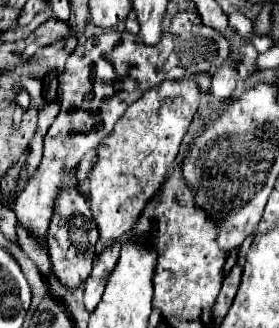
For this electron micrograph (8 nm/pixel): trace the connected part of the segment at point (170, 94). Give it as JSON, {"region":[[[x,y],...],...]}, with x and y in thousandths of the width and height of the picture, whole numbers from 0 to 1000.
{"region":[[[685,238],[642,250],[591,244],[470,317],[398,409],[369,421],[319,524],[319,628],[355,701],[362,750],[434,732],[441,713],[491,683],[534,604],[584,567],[591,530],[642,463],[649,421],[713,323],[713,299],[720,287]]]}

